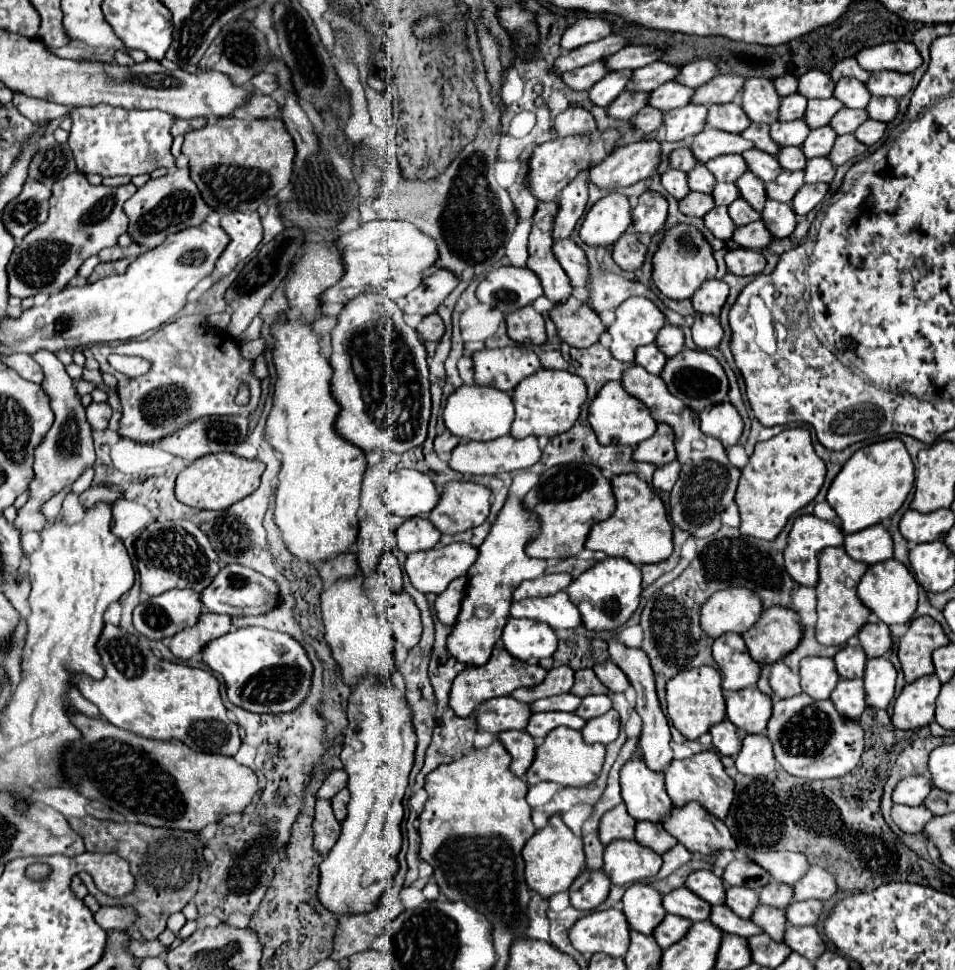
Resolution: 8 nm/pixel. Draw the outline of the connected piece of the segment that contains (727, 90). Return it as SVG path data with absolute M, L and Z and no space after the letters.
M721 74L719 78L713 78L711 82L707 82L707 86L699 86L695 90L695 98L691 102L695 104L727 104L739 98L741 90L743 90L745 78L737 76L737 74Z

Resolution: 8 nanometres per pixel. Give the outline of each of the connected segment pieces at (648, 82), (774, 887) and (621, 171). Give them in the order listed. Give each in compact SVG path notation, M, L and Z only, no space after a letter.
M657 60L653 64L647 64L647 66L639 68L639 70L635 70L633 72L633 80L627 84L627 90L651 92L657 86L663 86L665 82L673 80L679 74L679 70L681 70L681 66Z
M769 882L761 890L759 900L761 900L761 904L767 904L767 906L775 906L775 908L785 910L785 906L789 906L793 902L793 888L787 886L787 884Z
M641 140L619 146L599 166L591 168L591 180L603 190L631 186L657 170L661 164L661 144L657 140Z

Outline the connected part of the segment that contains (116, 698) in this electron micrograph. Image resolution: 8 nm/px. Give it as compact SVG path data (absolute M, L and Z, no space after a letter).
M111 622L103 626L97 652L105 668L105 678L93 680L85 674L75 674L71 682L111 724L153 740L177 738L197 752L237 754L241 746L237 724L227 718L219 696L219 682L209 670L159 660L145 642Z

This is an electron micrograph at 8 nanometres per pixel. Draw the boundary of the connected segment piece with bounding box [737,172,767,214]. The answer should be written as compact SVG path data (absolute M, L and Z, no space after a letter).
M743 174L743 178L739 178L737 182L739 192L743 192L743 198L761 214L767 202L767 192L765 192L765 184L759 182L759 178L755 178L755 174Z

